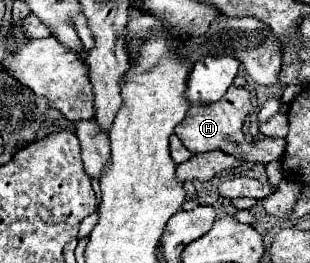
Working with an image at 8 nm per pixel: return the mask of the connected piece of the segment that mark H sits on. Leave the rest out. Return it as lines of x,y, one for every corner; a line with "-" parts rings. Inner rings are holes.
230,87
224,95
224,99
220,99
220,103
212,103
212,107
190,107
184,121
174,129
174,133
178,135
178,139
184,143
184,147
192,153
192,155
200,155
200,153
208,153
208,151
222,151
228,155
234,155
236,159
246,161
246,155
242,151
242,147
246,145
244,133
242,133
242,125
246,115
252,109
252,99
248,89
244,87

